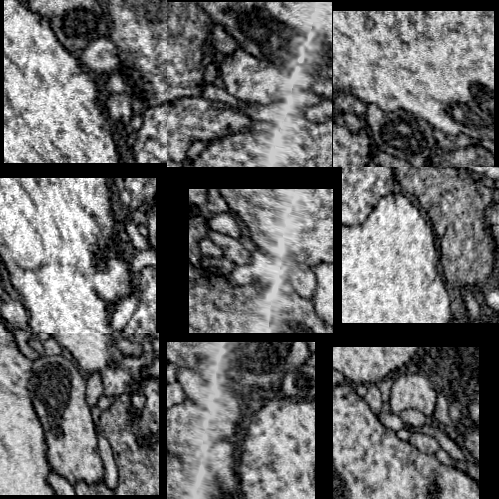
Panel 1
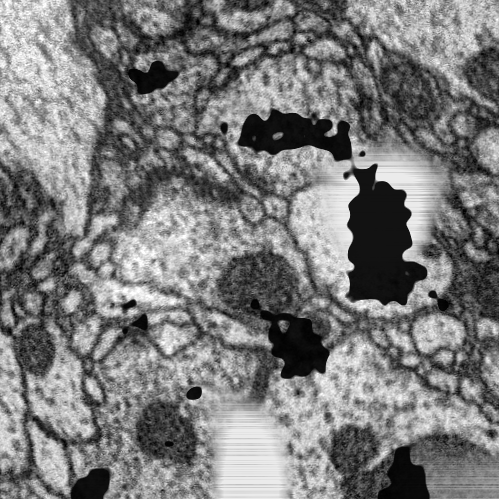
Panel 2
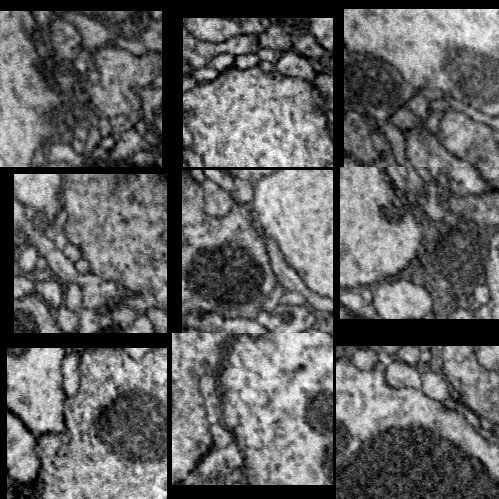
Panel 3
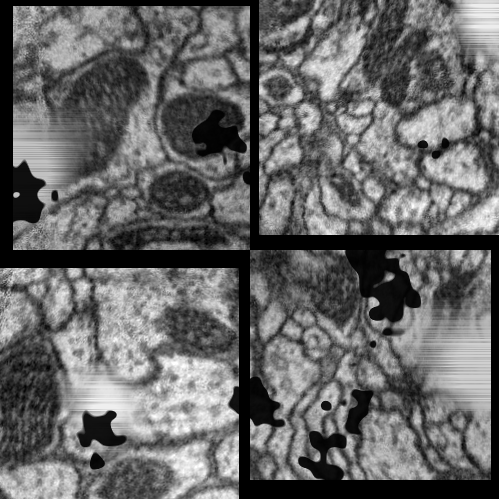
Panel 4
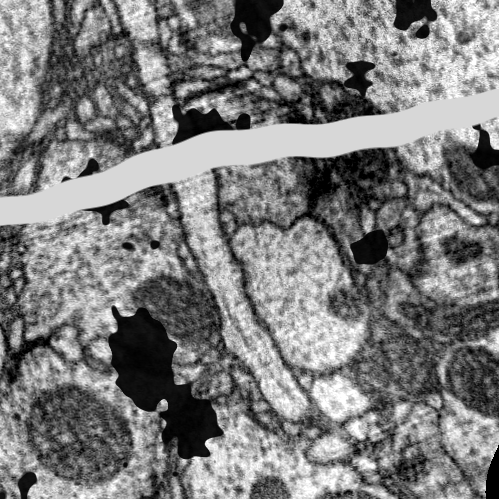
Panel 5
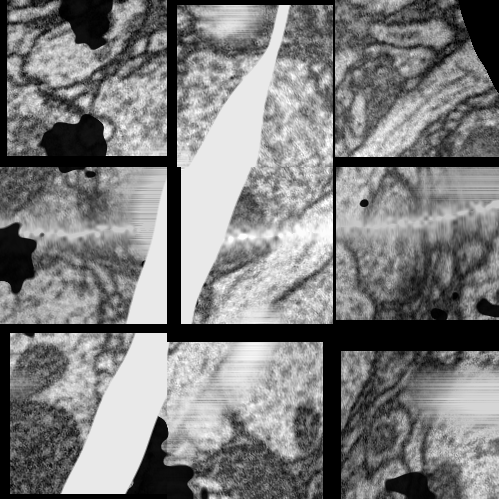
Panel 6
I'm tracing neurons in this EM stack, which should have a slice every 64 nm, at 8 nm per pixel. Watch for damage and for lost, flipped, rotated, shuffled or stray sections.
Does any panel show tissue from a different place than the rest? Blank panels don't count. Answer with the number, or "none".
4

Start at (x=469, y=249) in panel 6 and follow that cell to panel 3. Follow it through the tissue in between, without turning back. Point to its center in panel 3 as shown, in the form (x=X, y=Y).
(x=306, y=45)

